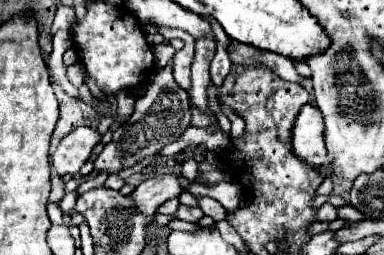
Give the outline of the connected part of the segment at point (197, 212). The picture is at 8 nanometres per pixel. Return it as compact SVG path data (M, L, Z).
M179 205L177 213L175 213L175 217L179 217L181 221L191 221L191 223L201 221L203 215L205 215L205 213L201 211L201 207L185 207L185 205Z

